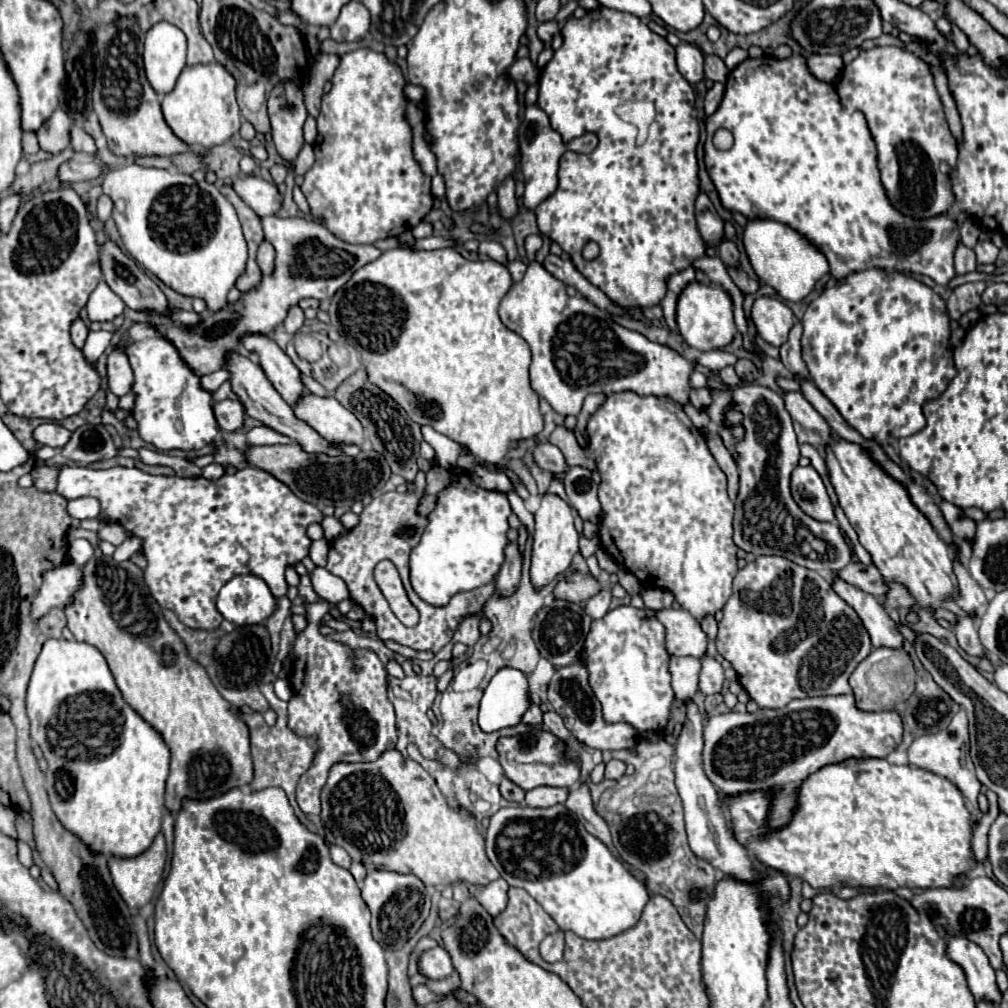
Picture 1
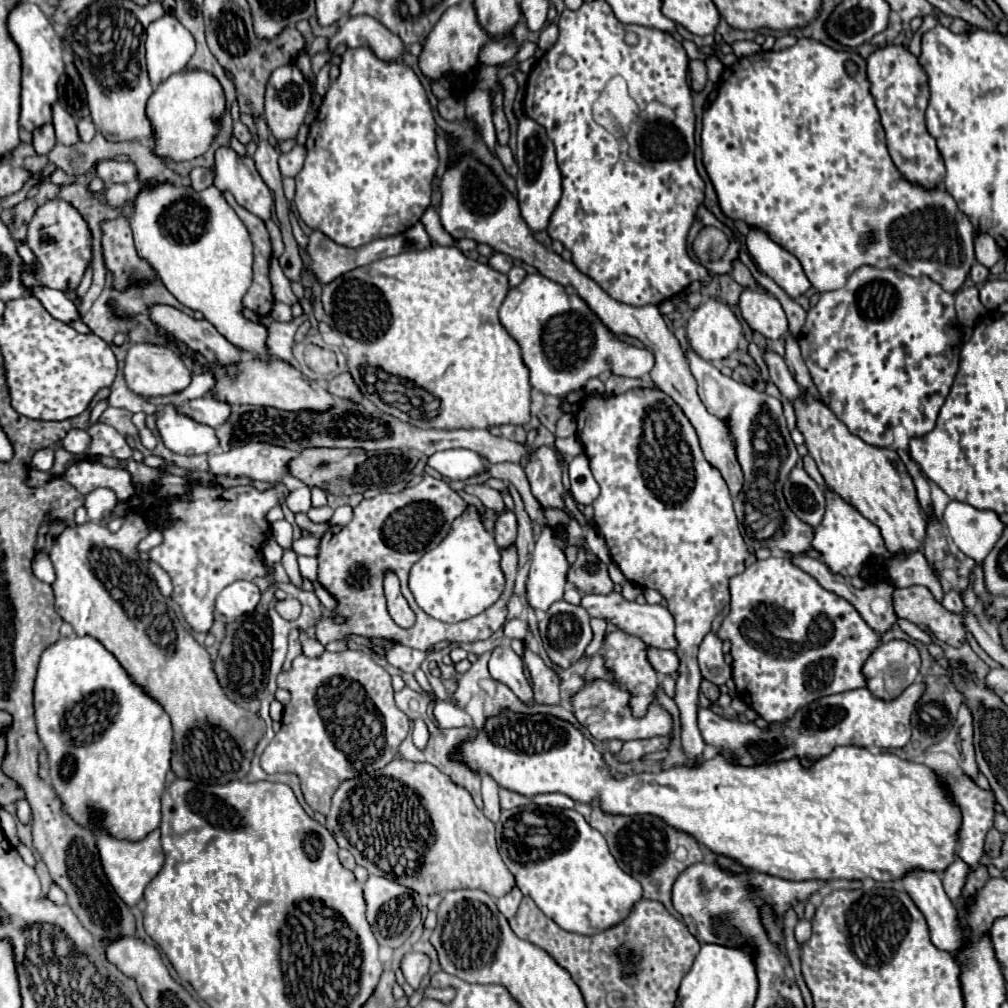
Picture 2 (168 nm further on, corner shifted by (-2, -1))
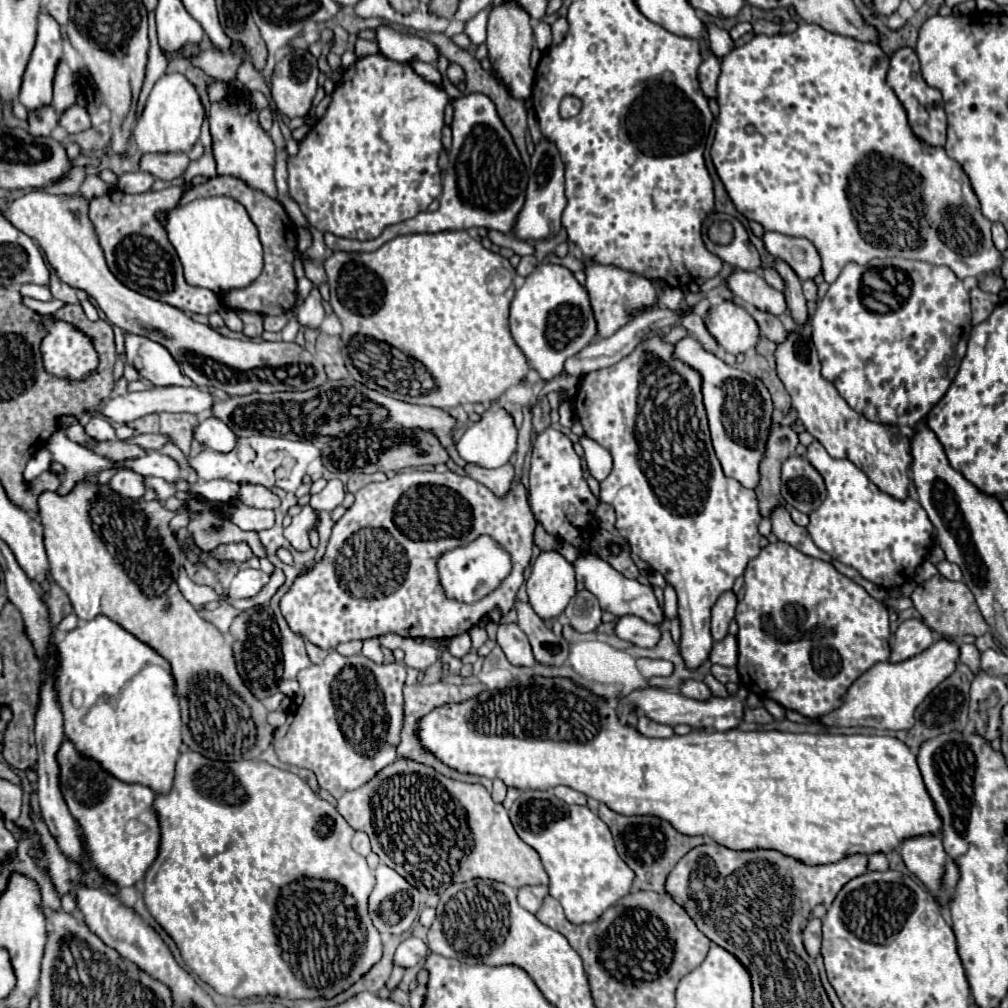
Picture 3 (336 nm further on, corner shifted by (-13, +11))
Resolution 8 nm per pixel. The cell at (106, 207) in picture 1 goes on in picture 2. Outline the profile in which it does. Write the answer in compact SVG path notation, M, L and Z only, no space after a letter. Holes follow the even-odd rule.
M111 184L107 188L105 196L107 196L107 204L111 208L121 208L129 200L129 190L127 190L125 184Z

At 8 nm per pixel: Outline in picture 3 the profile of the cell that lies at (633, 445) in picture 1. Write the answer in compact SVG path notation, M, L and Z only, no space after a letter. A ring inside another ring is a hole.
M652 336L640 340L632 354L618 364L584 374L572 406L586 436L604 446L614 458L610 476L600 482L600 502L614 506L618 518L616 530L630 542L632 554L648 562L676 590L682 630L678 642L680 654L688 668L696 668L708 660L714 644L710 636L710 610L714 602L734 586L734 580L744 574L748 562L760 554L758 522L762 518L754 490L726 478L714 454L702 404L702 376L674 358L674 344L666 344L664 336Z

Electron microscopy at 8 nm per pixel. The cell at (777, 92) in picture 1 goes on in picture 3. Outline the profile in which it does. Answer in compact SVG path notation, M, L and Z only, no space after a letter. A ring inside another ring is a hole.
M800 22L800 26L790 32L790 34L776 34L776 36L754 36L750 42L746 42L740 48L734 48L730 54L722 58L722 74L718 78L718 106L720 106L720 116L718 116L718 126L716 126L716 138L710 150L712 162L716 166L716 172L734 202L736 210L746 216L748 220L756 220L764 226L764 230L774 230L786 236L800 236L808 238L820 258L822 258L822 272L828 284L832 284L842 268L848 262L858 262L858 264L868 264L874 258L888 258L888 256L900 256L908 260L922 260L934 266L948 266L960 280L968 276L980 276L992 270L998 270L1002 266L1002 252L996 250L992 236L990 236L990 226L992 222L986 220L980 212L978 198L970 186L970 180L962 166L948 158L944 148L930 146L922 140L916 138L912 132L906 110L900 104L898 96L886 82L890 60L882 52L880 46L876 44L862 44L854 38L848 36L838 36L828 30L824 30L818 24L808 24ZM752 126L754 132L748 134L746 128ZM858 206L858 220L854 216L854 208Z

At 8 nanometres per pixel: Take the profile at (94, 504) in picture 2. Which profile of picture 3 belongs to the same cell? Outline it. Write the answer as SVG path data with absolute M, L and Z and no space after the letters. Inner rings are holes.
M132 470L118 472L110 480L110 486L114 488L114 492L122 492L122 496L130 496L130 498L142 498L144 492L146 492L144 476L142 474L136 474Z

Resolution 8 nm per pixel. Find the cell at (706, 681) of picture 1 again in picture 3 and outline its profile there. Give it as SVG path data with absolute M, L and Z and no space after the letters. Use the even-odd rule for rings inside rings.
M728 590L716 600L712 608L712 638L714 640L722 640L722 636L728 634L728 624L734 618L734 610L736 610L736 594Z

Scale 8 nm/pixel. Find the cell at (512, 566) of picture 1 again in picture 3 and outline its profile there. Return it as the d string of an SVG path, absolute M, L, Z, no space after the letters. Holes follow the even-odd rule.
M466 464L464 470L470 478L486 484L498 496L506 494L514 482L514 468L510 464L504 464L500 468L480 468L476 464Z

